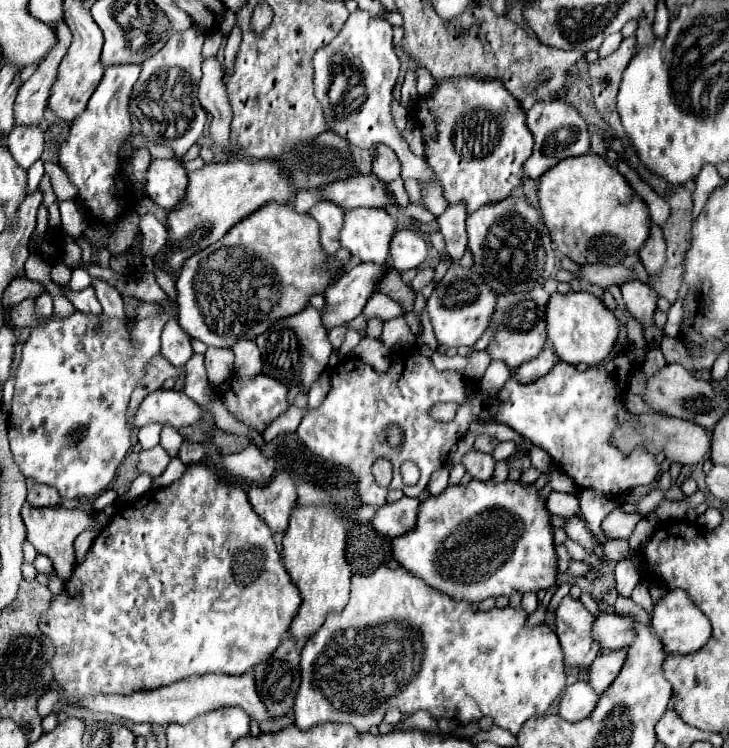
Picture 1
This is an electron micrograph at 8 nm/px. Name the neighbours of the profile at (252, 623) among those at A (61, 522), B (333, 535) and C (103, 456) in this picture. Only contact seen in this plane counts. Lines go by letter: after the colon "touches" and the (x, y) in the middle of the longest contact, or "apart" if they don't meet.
A: touches (108, 521)
B: touches (295, 587)
C: apart

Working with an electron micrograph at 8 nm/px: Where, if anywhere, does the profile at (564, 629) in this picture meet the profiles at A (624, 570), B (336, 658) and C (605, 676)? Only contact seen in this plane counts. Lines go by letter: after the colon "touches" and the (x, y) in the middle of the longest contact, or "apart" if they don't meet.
A: apart
B: touches (561, 648)
C: touches (592, 661)

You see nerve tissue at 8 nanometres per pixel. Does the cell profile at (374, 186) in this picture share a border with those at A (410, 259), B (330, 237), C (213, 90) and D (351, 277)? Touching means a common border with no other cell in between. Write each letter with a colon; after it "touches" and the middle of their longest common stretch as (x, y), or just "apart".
A: apart
B: touches (335, 203)
C: apart
D: apart

